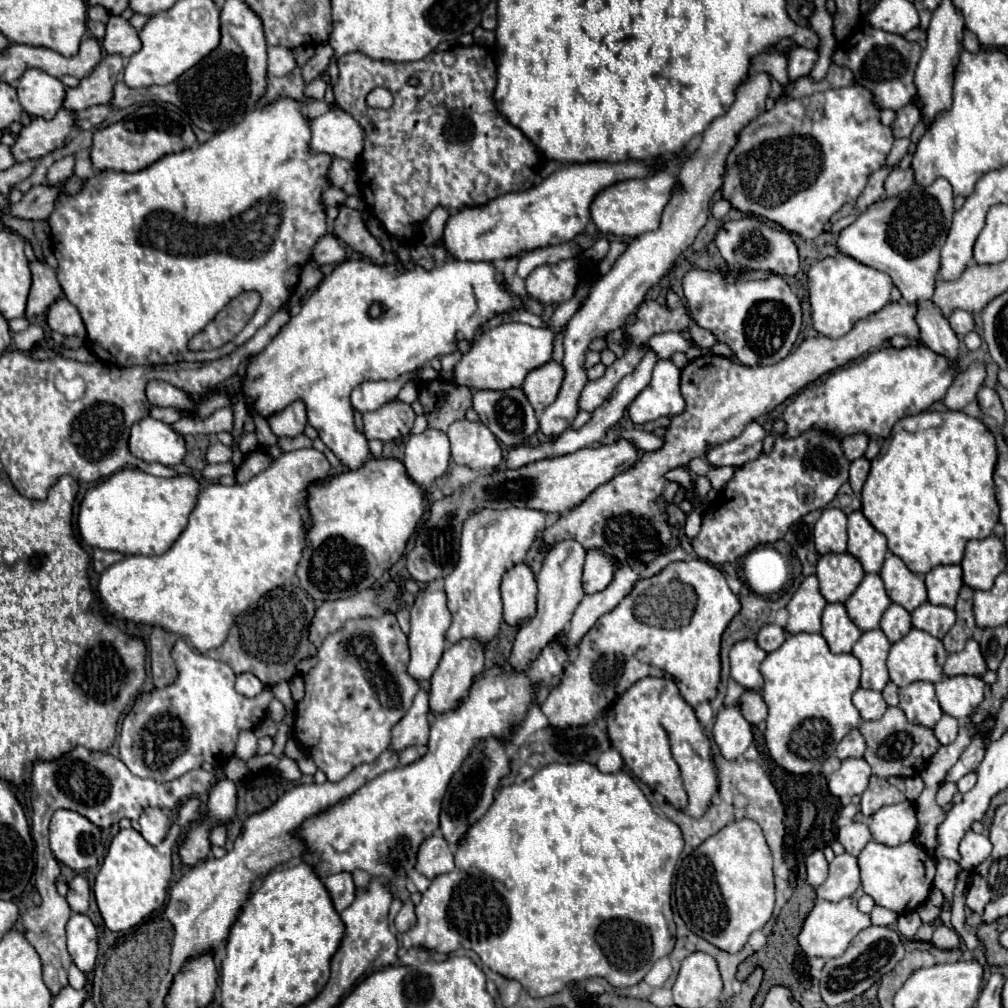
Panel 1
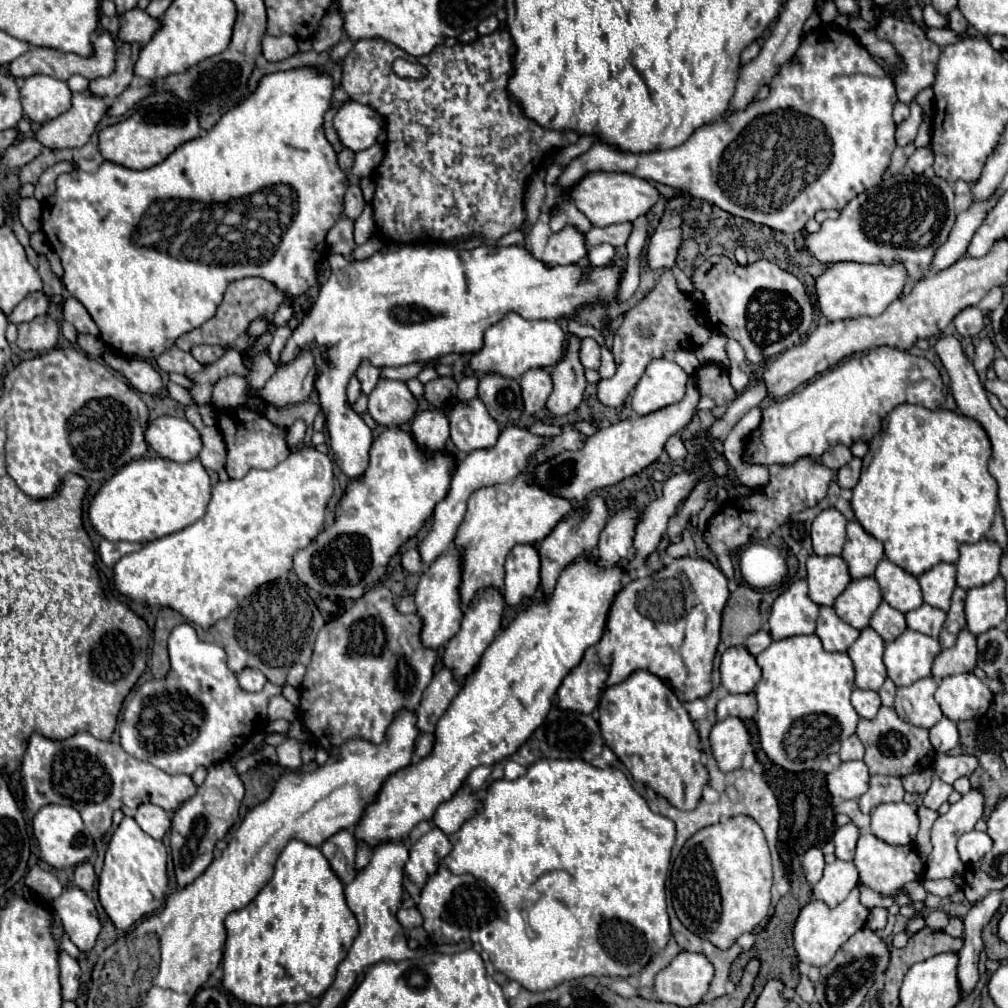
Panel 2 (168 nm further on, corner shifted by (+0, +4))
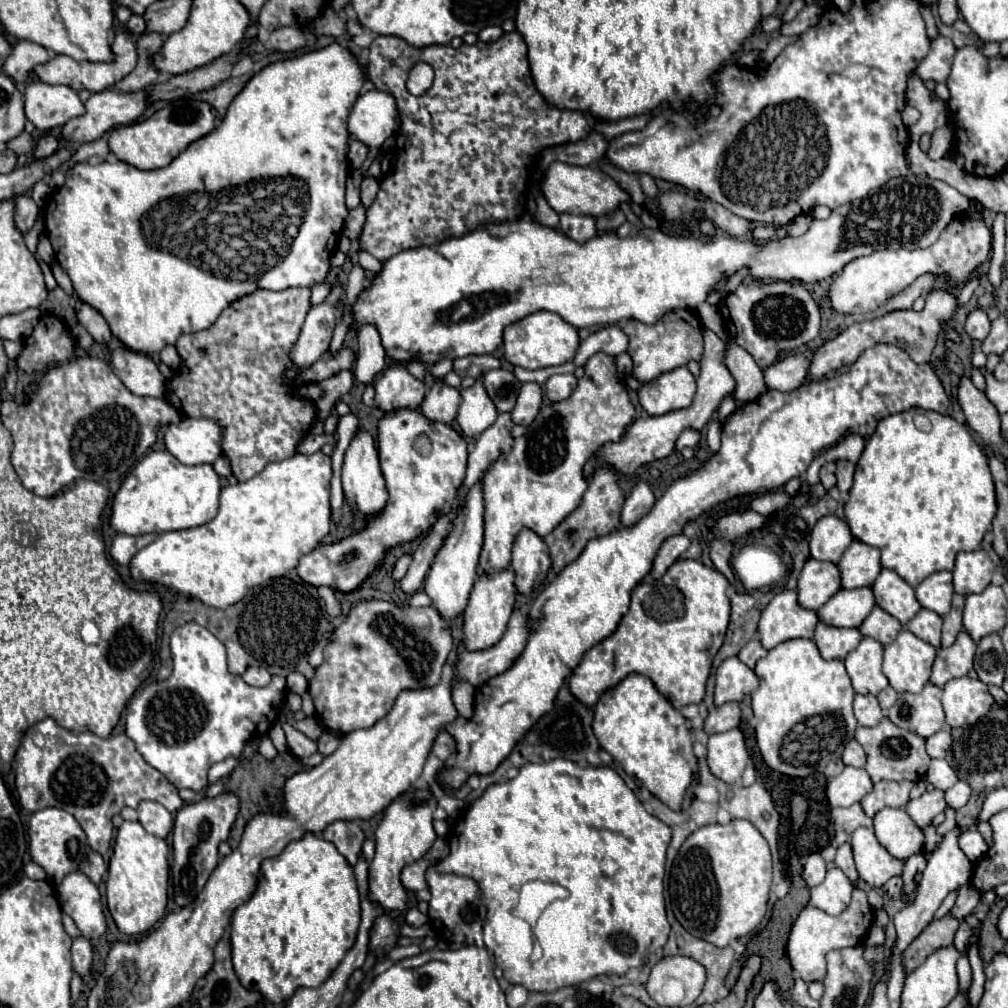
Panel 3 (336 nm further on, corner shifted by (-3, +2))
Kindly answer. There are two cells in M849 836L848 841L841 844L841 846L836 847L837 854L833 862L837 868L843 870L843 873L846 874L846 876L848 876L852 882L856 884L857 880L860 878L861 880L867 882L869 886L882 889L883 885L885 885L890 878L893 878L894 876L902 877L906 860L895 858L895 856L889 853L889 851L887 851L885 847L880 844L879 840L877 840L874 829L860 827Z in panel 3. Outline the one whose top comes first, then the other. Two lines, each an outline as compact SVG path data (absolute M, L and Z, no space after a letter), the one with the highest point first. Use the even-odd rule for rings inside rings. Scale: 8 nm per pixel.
M860 827L849 836L858 879L882 889L890 878L902 877L906 860L889 853L877 840L874 829Z
M848 840L844 844L841 844L841 846L836 847L836 851L837 854L833 861L834 864L840 870L843 870L843 873L856 884L858 873L850 841Z

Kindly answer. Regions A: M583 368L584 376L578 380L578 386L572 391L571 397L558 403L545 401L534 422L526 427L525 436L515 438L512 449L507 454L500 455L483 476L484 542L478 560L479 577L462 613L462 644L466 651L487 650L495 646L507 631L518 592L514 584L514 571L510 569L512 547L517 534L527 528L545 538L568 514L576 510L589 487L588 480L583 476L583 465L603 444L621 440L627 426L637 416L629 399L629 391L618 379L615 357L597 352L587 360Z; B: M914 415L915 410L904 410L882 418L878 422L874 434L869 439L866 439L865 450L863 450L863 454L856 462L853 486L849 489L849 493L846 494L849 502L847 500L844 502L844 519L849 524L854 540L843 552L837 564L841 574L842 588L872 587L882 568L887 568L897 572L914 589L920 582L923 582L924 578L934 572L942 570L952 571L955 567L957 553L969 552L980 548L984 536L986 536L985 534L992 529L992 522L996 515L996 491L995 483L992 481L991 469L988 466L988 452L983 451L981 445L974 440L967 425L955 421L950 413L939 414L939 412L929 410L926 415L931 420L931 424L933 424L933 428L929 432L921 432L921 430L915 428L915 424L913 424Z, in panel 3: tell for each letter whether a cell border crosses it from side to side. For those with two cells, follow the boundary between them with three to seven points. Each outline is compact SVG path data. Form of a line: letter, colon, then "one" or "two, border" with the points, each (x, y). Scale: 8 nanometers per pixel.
A: two, border (509, 568), (484, 573), (479, 576)
B: two, border (854, 539), (860, 539), (873, 545), (880, 552), (879, 560), (882, 567)

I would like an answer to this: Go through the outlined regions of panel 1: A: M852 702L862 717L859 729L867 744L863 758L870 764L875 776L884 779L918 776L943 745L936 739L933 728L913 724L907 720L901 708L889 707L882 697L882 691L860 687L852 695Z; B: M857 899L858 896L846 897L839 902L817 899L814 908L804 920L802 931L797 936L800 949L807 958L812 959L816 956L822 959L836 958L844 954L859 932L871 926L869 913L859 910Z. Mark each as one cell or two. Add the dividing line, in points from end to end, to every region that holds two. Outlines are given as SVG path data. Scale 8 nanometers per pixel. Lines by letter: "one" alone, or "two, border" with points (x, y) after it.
A: two, border (889, 707), (879, 718), (862, 721)
B: one

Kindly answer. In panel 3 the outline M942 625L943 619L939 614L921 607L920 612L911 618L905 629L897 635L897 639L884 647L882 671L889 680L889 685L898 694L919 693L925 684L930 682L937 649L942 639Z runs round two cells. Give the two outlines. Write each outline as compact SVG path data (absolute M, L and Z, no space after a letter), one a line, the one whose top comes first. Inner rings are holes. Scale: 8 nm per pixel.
M921 607L920 612L907 622L905 629L913 632L921 640L925 640L925 642L929 642L933 646L940 647L942 625L943 619L939 614L933 612L933 610Z
M907 629L902 630L892 644L887 644L884 647L882 671L889 680L889 685L898 694L903 692L919 693L920 690L923 690L925 684L930 682L937 649L938 647L921 640L913 632Z

